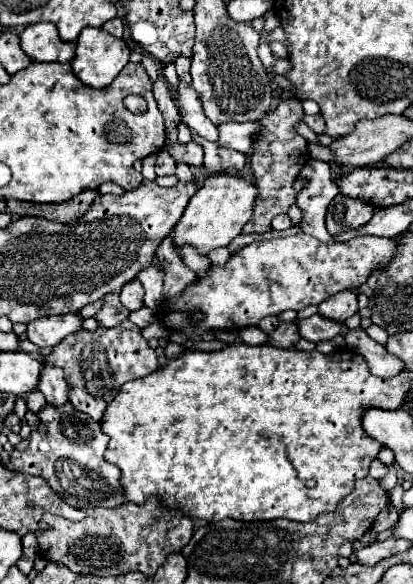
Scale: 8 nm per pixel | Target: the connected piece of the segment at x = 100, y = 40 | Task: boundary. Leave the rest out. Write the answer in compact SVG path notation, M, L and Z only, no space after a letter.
M85 27L77 37L71 69L79 81L89 87L103 89L113 83L121 69L129 63L129 47L103 29Z

